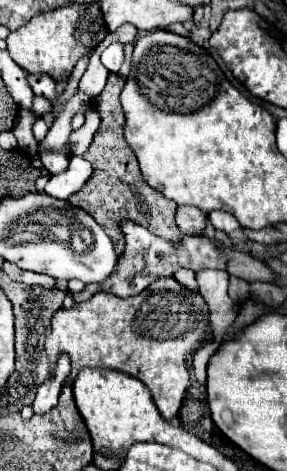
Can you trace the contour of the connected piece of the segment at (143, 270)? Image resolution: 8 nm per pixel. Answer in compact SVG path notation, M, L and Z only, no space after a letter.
M124 221L122 231L126 237L126 249L120 257L118 271L106 283L100 285L100 289L108 291L116 297L138 295L154 279L164 277L164 275L174 275L174 271L180 267L188 267L192 271L200 271L206 267L210 267L210 269L226 267L226 259L222 259L222 251L218 251L218 247L214 247L214 243L210 243L210 239L204 235L182 235L182 241L172 243L172 241L166 241L166 239L154 235L150 229L146 229L134 221Z

